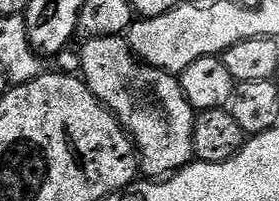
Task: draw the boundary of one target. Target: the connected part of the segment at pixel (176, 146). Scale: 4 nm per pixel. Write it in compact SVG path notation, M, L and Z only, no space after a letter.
M91 37L84 42L81 49L81 70L89 90L100 99L106 109L110 109L117 117L125 132L133 138L139 154L139 169L146 178L165 179L194 160L193 136L197 122L195 110L183 91L180 80L174 74L162 69L150 69L141 64L131 51L128 40L120 37Z

